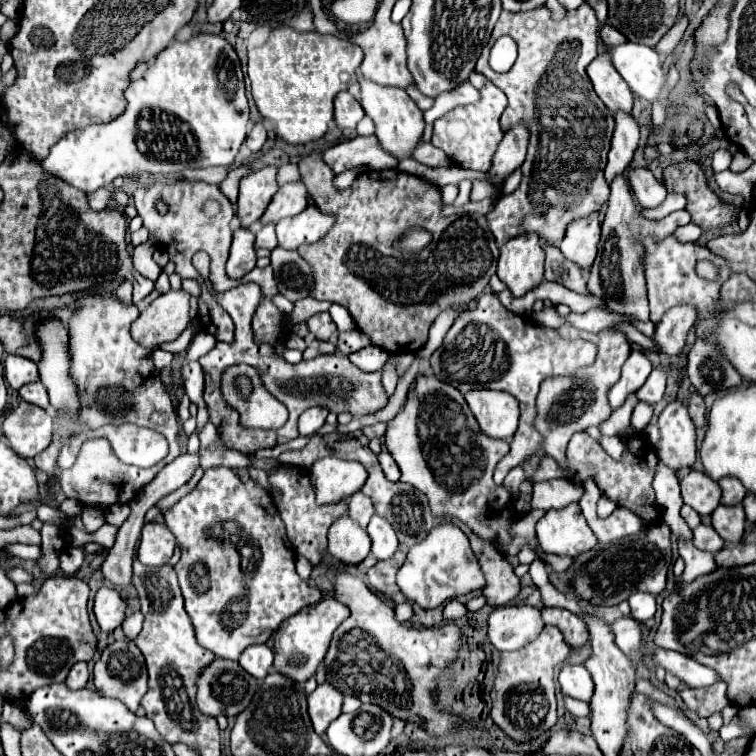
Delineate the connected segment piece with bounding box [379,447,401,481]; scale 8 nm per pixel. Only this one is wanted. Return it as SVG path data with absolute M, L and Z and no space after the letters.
M383 447L381 449L381 453L379 453L379 463L381 463L381 467L383 467L383 473L385 473L385 477L389 479L389 481L399 481L399 467L397 467L397 463L391 459L391 455L387 455L387 449Z

